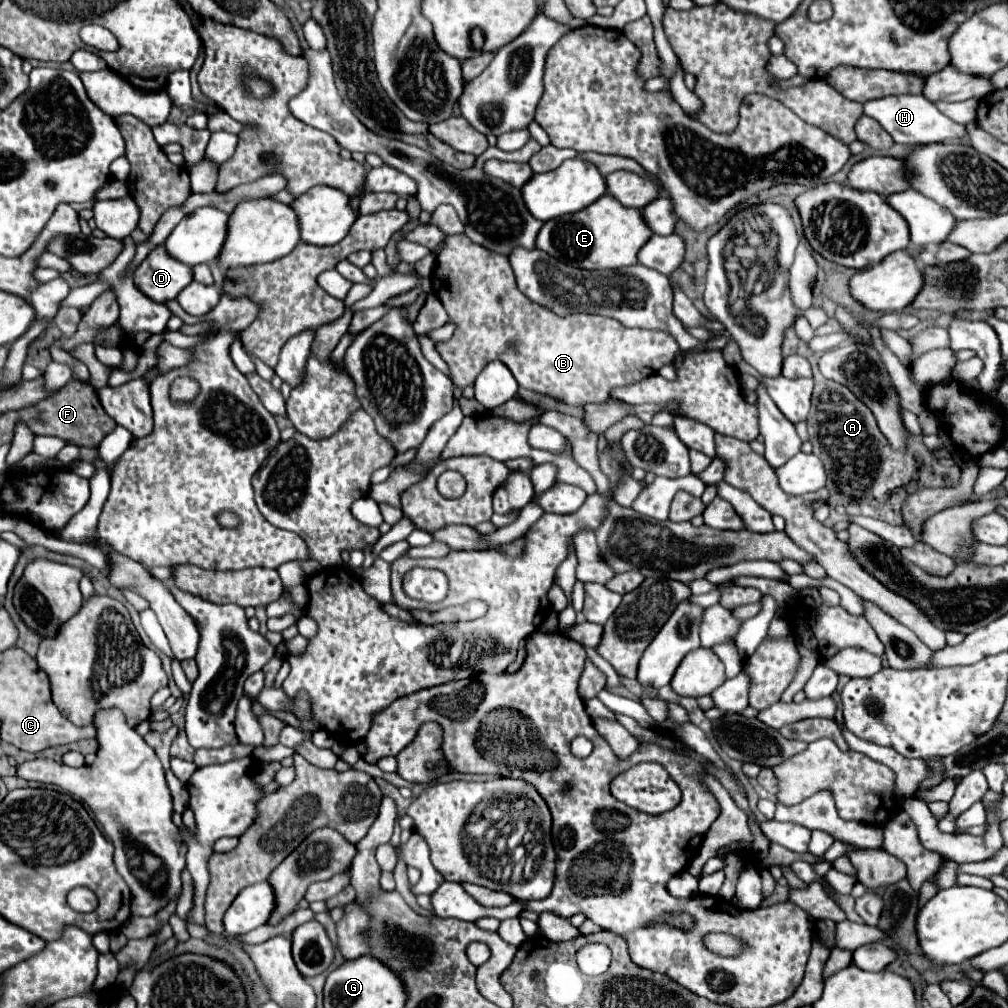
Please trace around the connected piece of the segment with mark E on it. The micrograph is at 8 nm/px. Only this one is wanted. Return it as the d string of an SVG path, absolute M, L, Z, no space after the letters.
M603 194L595 204L591 204L591 208L585 208L583 212L545 222L537 236L537 248L575 268L605 270L637 264L637 252L649 238L651 230L645 226L641 210L625 208L613 196Z

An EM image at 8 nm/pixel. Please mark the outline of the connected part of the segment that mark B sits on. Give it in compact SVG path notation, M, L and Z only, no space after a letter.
M465 234L449 236L445 240L443 252L439 252L433 274L433 292L441 300L443 308L449 314L449 322L455 324L455 334L447 342L435 342L437 352L447 362L451 380L459 388L467 388L475 382L477 374L485 368L485 364L499 360L503 362L519 386L545 394L561 404L587 404L587 402L605 402L611 398L611 390L619 386L629 386L647 376L659 372L661 366L673 364L679 354L679 344L673 336L661 330L645 330L645 328L627 328L613 318L595 316L595 314L573 314L567 318L559 318L547 308L533 304L527 296L523 296L515 286L515 276L509 266L509 258L495 254L479 244L471 242Z

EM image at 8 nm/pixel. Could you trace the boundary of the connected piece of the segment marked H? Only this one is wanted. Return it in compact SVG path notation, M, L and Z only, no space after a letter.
M885 96L879 100L871 100L865 104L865 114L877 120L895 142L899 144L929 144L929 142L947 142L953 138L961 138L965 134L965 126L953 122L945 114L941 114L935 104L927 102L919 96Z

